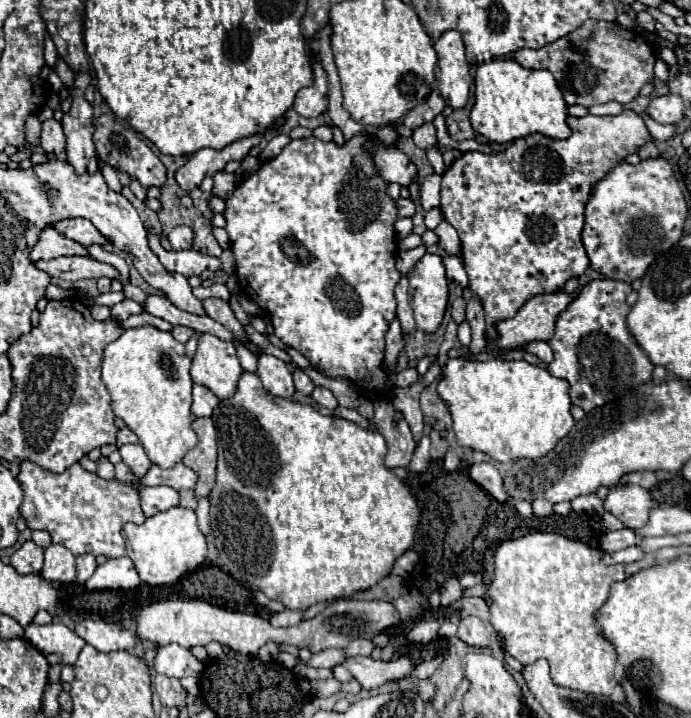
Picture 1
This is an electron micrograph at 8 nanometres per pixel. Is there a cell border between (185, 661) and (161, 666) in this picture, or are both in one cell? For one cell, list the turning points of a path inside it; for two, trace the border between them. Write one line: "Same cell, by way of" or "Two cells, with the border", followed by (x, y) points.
Same cell, by way of (173, 668)

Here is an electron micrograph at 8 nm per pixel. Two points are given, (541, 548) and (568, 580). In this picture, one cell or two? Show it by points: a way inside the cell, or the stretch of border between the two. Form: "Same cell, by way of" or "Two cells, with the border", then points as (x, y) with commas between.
Same cell, by way of (550, 554)

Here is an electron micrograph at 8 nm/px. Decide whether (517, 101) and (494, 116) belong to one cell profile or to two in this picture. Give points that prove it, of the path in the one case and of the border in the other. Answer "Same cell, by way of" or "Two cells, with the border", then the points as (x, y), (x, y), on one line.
Same cell, by way of (509, 114)

